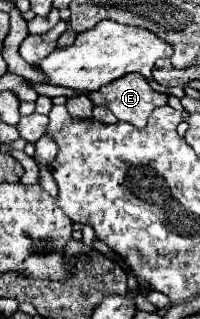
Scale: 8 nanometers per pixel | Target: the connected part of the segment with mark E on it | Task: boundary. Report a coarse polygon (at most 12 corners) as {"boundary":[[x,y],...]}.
{"boundary":[[120,77],[90,93],[118,121],[142,129],[168,95],[144,77]]}

